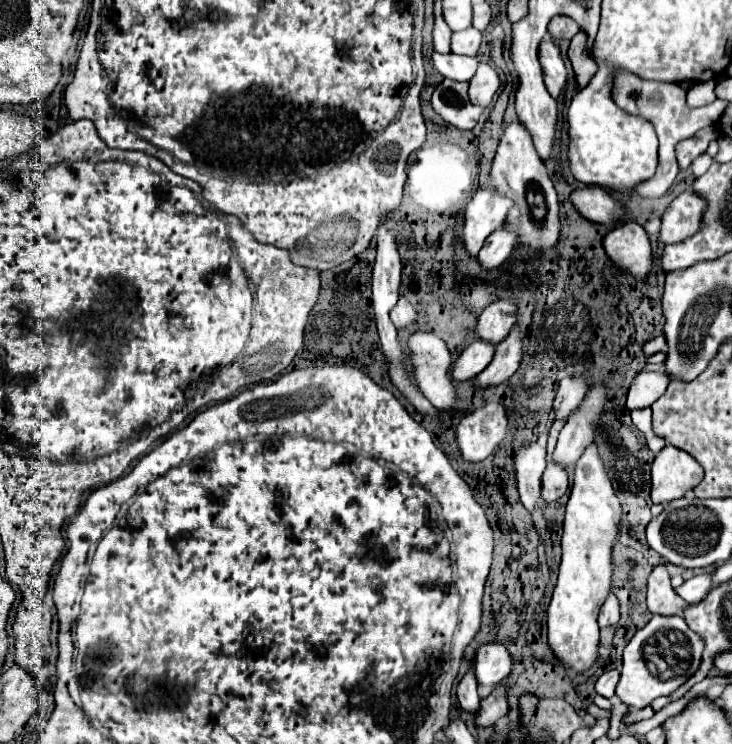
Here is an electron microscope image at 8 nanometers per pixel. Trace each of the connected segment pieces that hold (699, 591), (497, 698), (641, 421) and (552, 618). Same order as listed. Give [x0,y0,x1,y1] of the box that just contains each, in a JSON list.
[[677,572,713,604],[475,682,509,726],[631,408,653,434],[547,444,621,672]]

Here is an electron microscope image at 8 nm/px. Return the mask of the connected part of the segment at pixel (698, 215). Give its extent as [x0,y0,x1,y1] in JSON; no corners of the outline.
[661,190,707,244]

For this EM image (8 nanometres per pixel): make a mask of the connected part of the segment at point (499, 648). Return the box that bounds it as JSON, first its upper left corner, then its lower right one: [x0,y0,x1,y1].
[475,644,511,688]

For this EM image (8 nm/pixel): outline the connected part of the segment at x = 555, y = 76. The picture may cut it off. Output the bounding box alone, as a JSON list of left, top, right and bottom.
[539,38,567,98]

